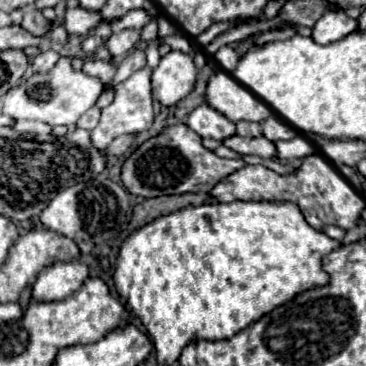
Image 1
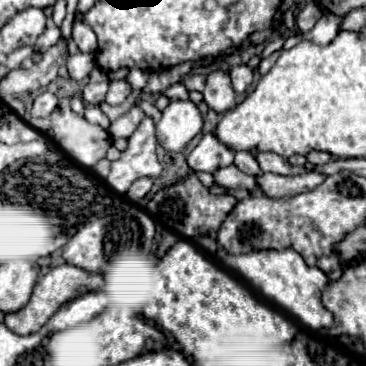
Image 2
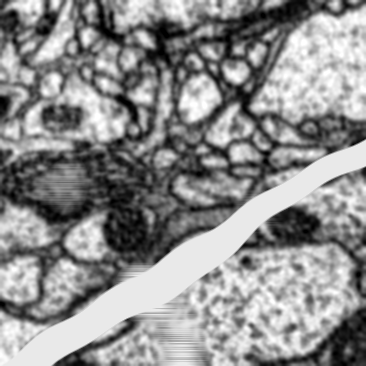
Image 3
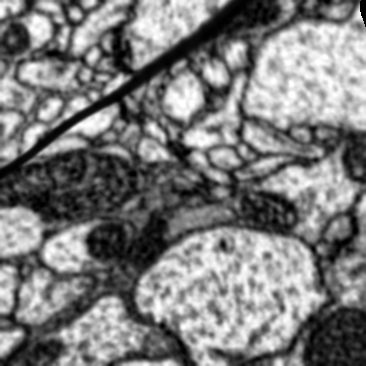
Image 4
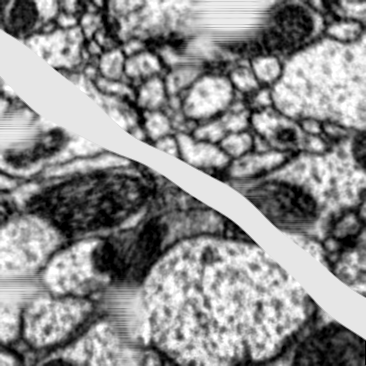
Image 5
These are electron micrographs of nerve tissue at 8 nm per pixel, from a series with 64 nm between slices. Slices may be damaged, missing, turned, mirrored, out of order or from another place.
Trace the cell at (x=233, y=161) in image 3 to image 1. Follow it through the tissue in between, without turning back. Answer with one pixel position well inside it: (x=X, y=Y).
(x=265, y=149)

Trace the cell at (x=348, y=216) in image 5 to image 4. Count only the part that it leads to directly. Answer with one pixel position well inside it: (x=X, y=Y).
(x=342, y=228)

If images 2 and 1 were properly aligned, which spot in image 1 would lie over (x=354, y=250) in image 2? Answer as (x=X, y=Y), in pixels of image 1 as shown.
(x=361, y=221)

